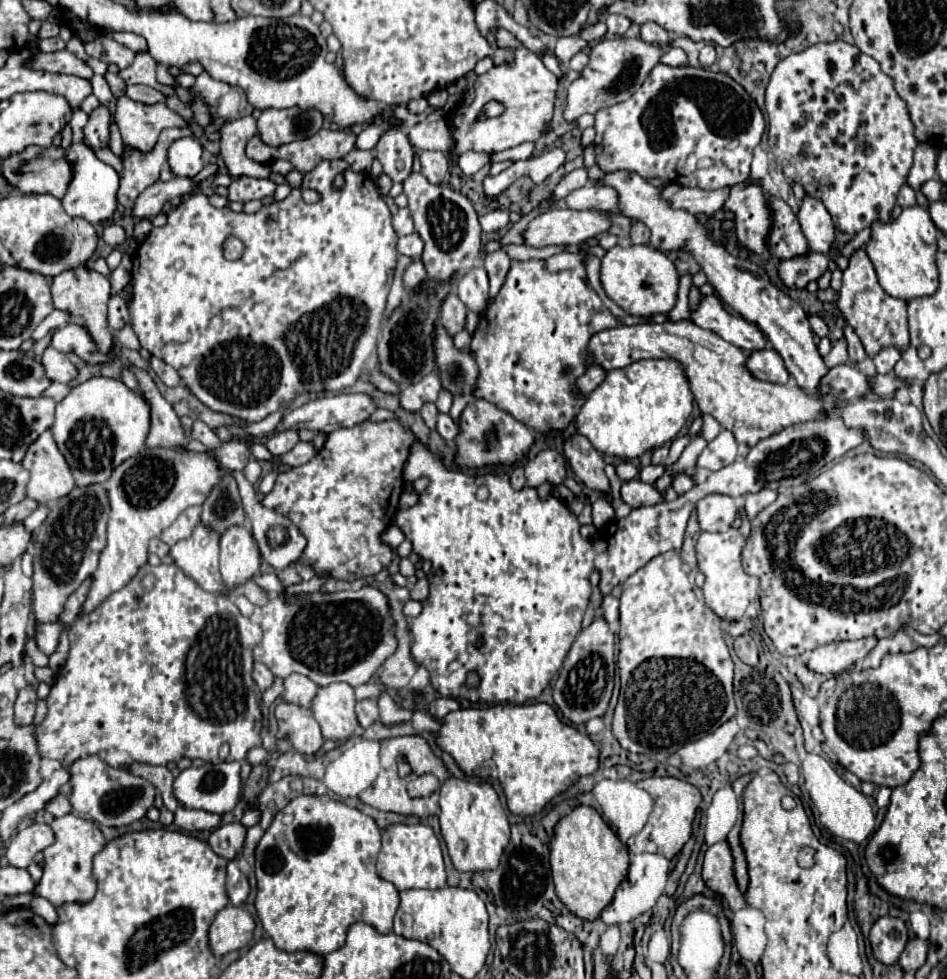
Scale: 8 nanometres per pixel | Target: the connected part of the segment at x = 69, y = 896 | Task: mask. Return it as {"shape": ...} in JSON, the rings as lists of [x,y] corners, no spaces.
{"shape":[[[72,813],[54,819],[50,827],[56,835],[56,843],[44,849],[44,875],[34,893],[46,897],[56,907],[72,901],[90,901],[96,893],[96,883],[92,879],[92,857],[106,845],[104,835],[92,821],[80,819]]]}

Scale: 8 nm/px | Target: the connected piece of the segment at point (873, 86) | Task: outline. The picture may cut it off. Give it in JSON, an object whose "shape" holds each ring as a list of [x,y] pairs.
{"shape":[[[832,41],[832,43],[816,43],[812,47],[806,47],[800,53],[788,55],[784,57],[772,71],[770,75],[770,83],[766,87],[766,113],[768,113],[768,145],[772,149],[772,153],[776,155],[776,159],[782,165],[782,171],[786,175],[786,179],[790,183],[800,183],[804,187],[804,191],[816,199],[820,199],[824,203],[824,207],[828,209],[834,225],[850,235],[856,235],[858,231],[870,227],[876,219],[890,219],[890,211],[896,205],[896,197],[900,187],[906,183],[908,171],[912,167],[912,153],[918,147],[918,139],[914,137],[914,125],[910,121],[906,103],[900,99],[900,95],[894,89],[892,77],[888,77],[886,73],[882,73],[880,65],[876,63],[876,59],[872,59],[870,55],[864,55],[856,45],[850,45],[846,41]]]}

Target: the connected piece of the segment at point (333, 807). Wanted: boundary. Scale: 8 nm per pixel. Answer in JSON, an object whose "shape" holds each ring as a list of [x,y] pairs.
{"shape":[[[300,795],[296,799],[292,799],[272,821],[270,829],[264,833],[264,837],[260,839],[258,847],[256,847],[256,879],[258,879],[258,895],[256,895],[256,911],[258,911],[258,917],[264,925],[264,931],[268,933],[268,937],[274,941],[274,945],[280,949],[280,951],[286,951],[286,953],[294,953],[294,951],[310,951],[310,953],[316,953],[320,957],[340,949],[344,945],[344,939],[346,939],[346,931],[352,923],[356,921],[364,921],[368,925],[372,925],[378,933],[390,933],[392,931],[392,919],[394,919],[394,913],[398,909],[398,903],[400,903],[400,897],[398,897],[398,891],[392,883],[384,881],[378,877],[376,873],[376,857],[380,853],[380,829],[378,825],[374,823],[372,817],[360,813],[358,809],[354,807],[348,807],[344,803],[338,803],[338,801],[326,801],[326,799],[320,799],[316,795]]]}

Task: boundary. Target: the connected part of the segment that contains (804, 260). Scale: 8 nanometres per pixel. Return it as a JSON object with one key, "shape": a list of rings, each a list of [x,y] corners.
{"shape":[[[810,251],[804,257],[782,261],[778,267],[778,277],[788,289],[804,289],[810,281],[818,279],[826,269],[828,269],[828,257]]]}

